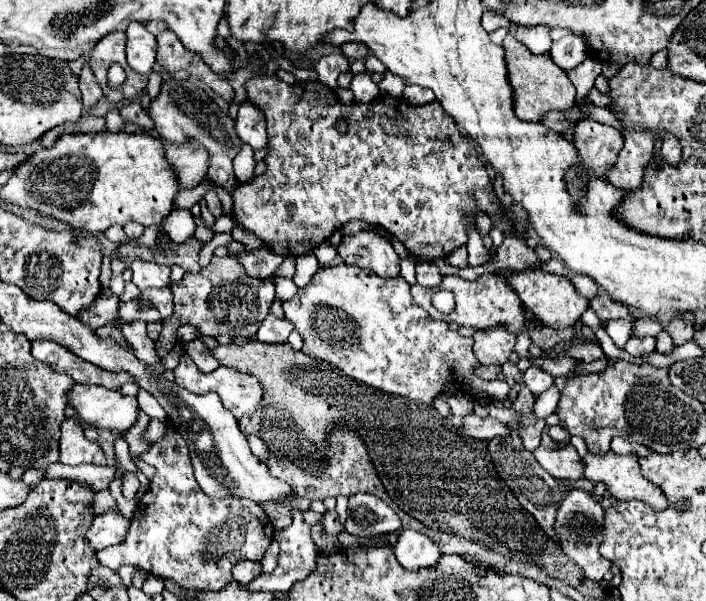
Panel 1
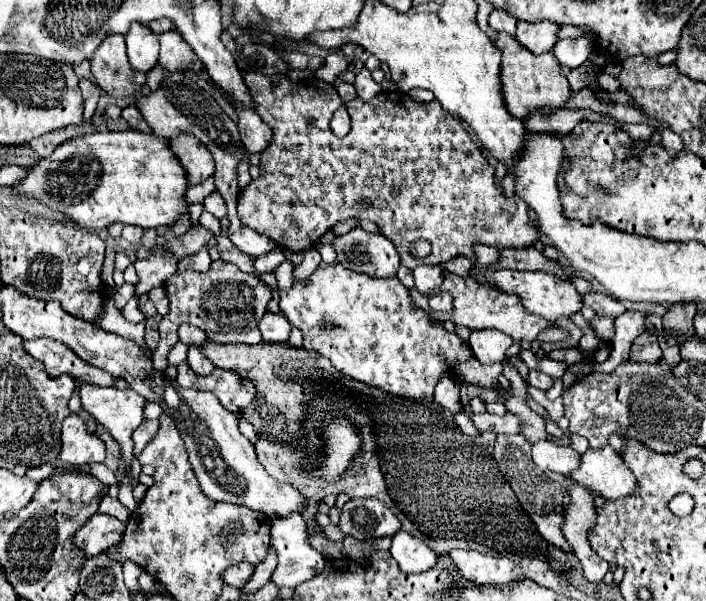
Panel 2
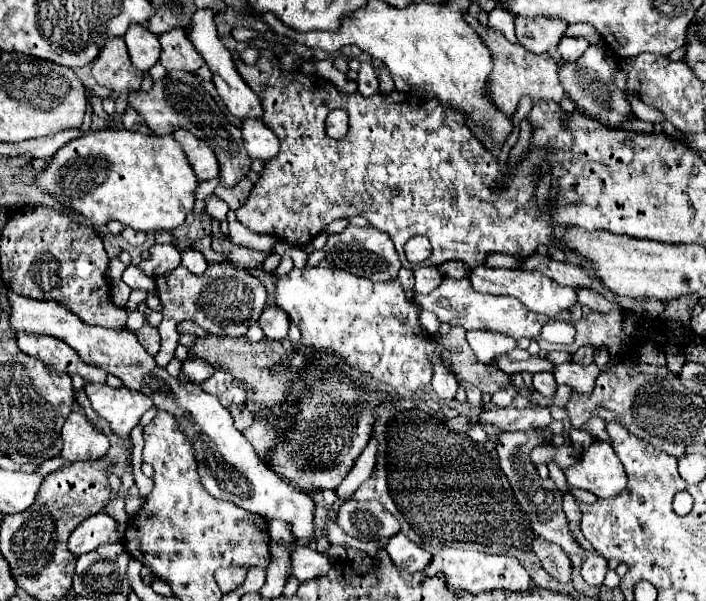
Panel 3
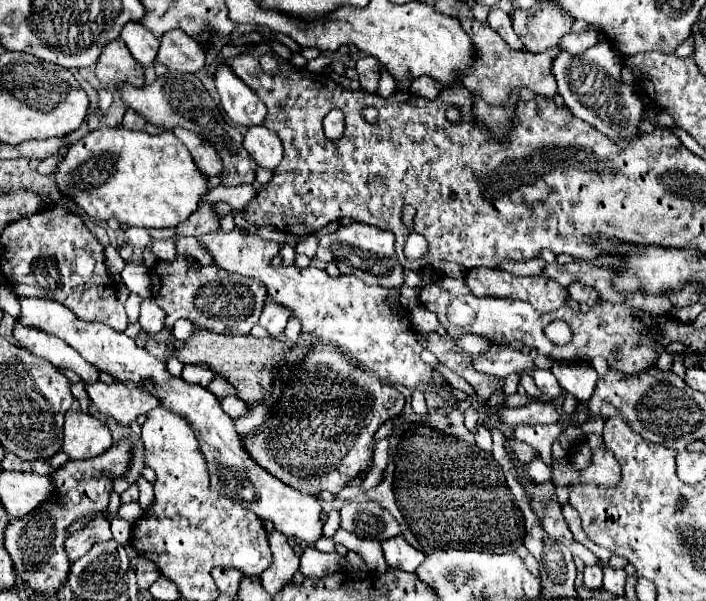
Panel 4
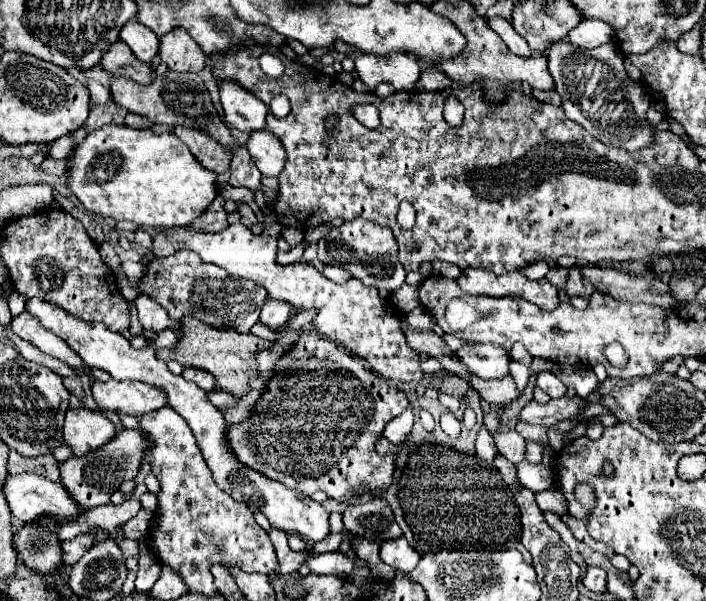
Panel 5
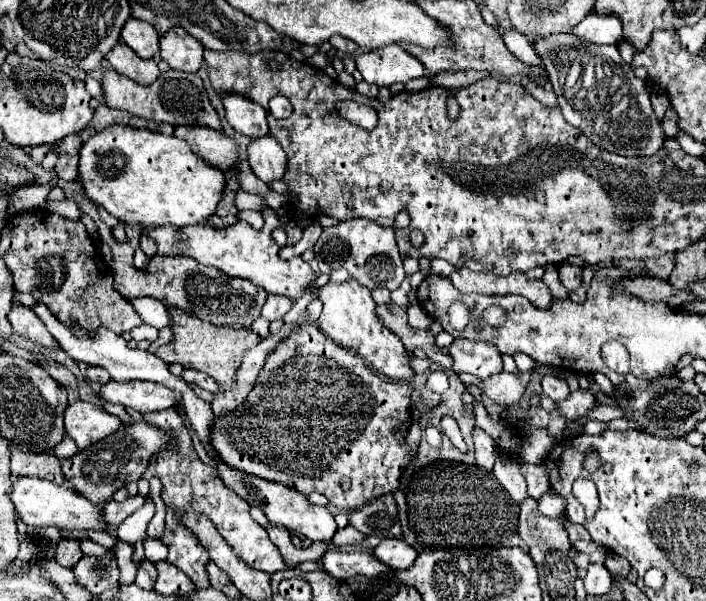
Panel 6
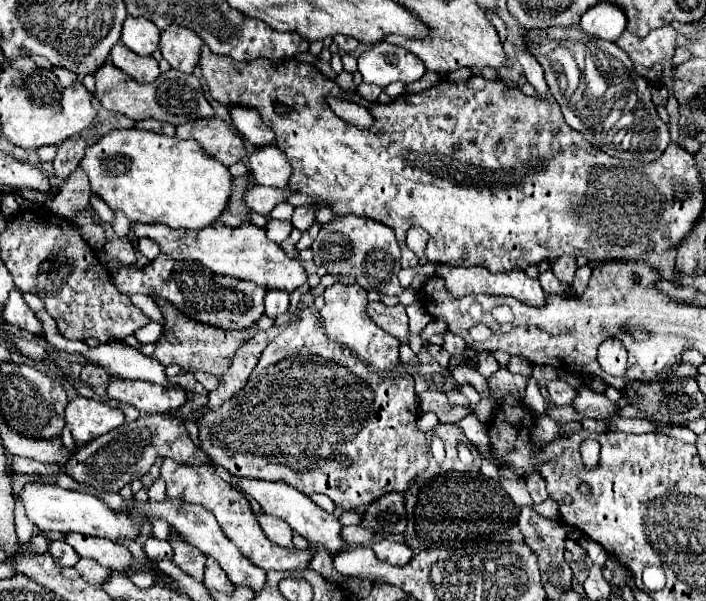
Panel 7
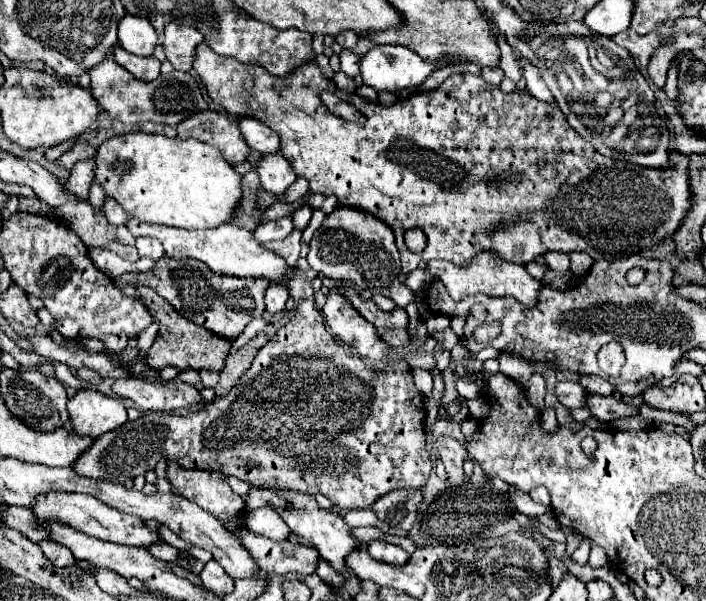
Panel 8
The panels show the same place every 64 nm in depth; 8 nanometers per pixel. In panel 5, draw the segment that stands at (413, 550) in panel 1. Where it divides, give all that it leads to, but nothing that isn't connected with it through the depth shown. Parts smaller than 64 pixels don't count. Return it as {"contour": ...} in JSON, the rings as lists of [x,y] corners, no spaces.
{"contour":[[[400,536],[400,538],[394,538],[394,540],[382,542],[380,558],[384,560],[384,563],[407,574],[416,568],[420,554],[408,544],[408,540],[404,540]]]}

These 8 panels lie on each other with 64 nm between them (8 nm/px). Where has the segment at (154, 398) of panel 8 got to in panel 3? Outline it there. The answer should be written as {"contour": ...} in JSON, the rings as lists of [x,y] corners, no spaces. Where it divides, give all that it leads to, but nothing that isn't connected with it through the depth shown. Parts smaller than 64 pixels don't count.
{"contour":[[[86,384],[84,392],[96,414],[108,422],[120,440],[130,444],[130,430],[140,424],[142,414],[152,406],[152,400],[126,386],[110,388],[108,384]]]}

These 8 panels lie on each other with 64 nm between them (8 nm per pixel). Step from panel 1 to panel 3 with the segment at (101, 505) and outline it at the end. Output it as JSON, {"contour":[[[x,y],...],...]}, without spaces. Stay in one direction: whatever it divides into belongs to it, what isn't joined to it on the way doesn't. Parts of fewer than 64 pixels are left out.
{"contour":[[[118,498],[110,500],[110,502],[108,502],[108,506],[104,506],[104,512],[119,523],[124,523],[128,520],[128,514],[125,510],[125,503],[122,502],[122,500],[118,500]]]}

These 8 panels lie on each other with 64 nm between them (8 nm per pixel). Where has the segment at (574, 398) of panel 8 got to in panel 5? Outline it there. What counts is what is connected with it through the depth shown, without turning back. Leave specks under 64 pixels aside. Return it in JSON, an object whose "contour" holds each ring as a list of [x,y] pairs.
{"contour":[[[540,372],[536,376],[536,386],[550,394],[550,398],[562,398],[566,394],[566,386],[552,372]]]}

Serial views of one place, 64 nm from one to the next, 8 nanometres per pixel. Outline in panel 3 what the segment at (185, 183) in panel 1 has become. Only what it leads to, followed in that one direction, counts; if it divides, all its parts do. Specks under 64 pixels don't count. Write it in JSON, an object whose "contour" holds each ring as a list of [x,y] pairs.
{"contour":[[[176,132],[174,140],[182,146],[194,174],[198,180],[210,180],[218,176],[218,160],[214,156],[214,152],[196,136],[192,136],[190,132]]]}

